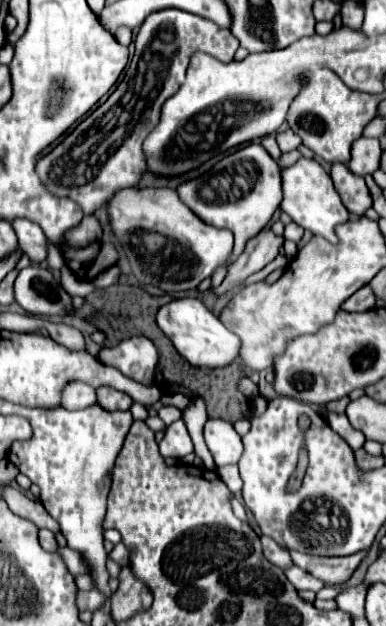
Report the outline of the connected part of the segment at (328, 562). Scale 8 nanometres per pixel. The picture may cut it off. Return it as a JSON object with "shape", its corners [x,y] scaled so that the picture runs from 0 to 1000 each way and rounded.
{"shape":[[[756,879],[751,888],[767,904],[798,911],[808,920],[839,927],[845,933],[881,936],[912,920],[912,914],[933,901],[933,895],[948,888],[948,882],[922,882],[891,891],[855,891],[855,888],[798,888],[798,885]]]}

